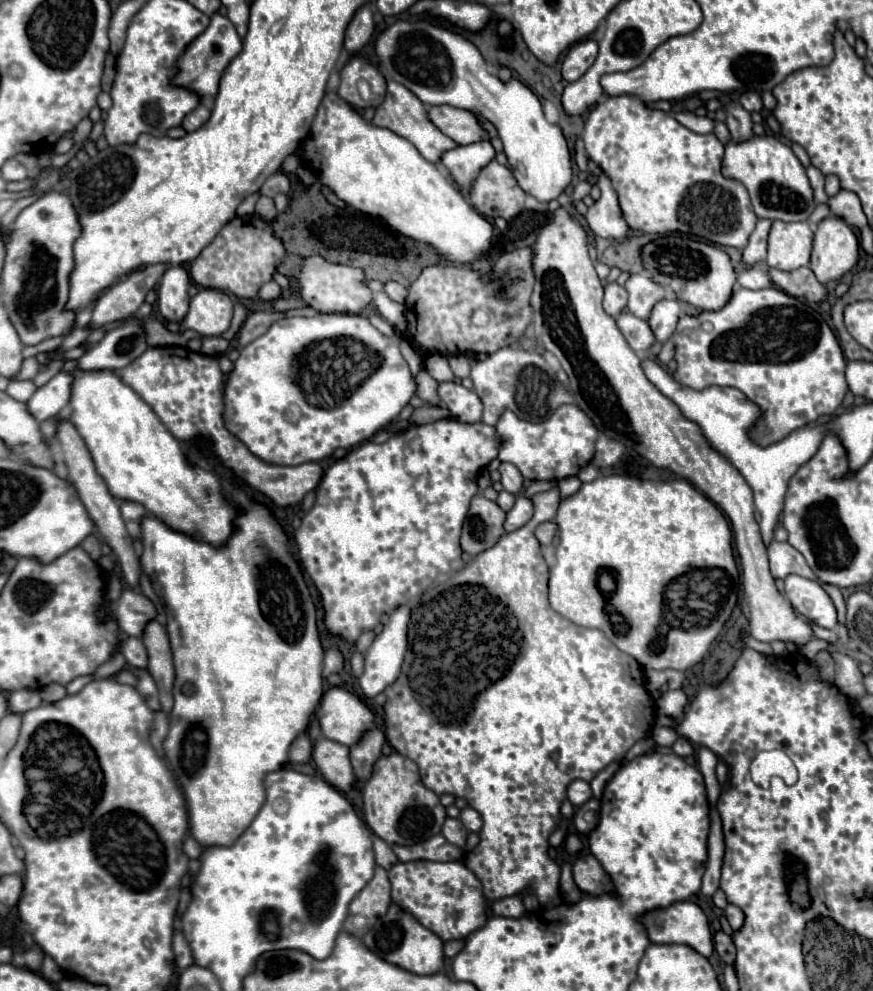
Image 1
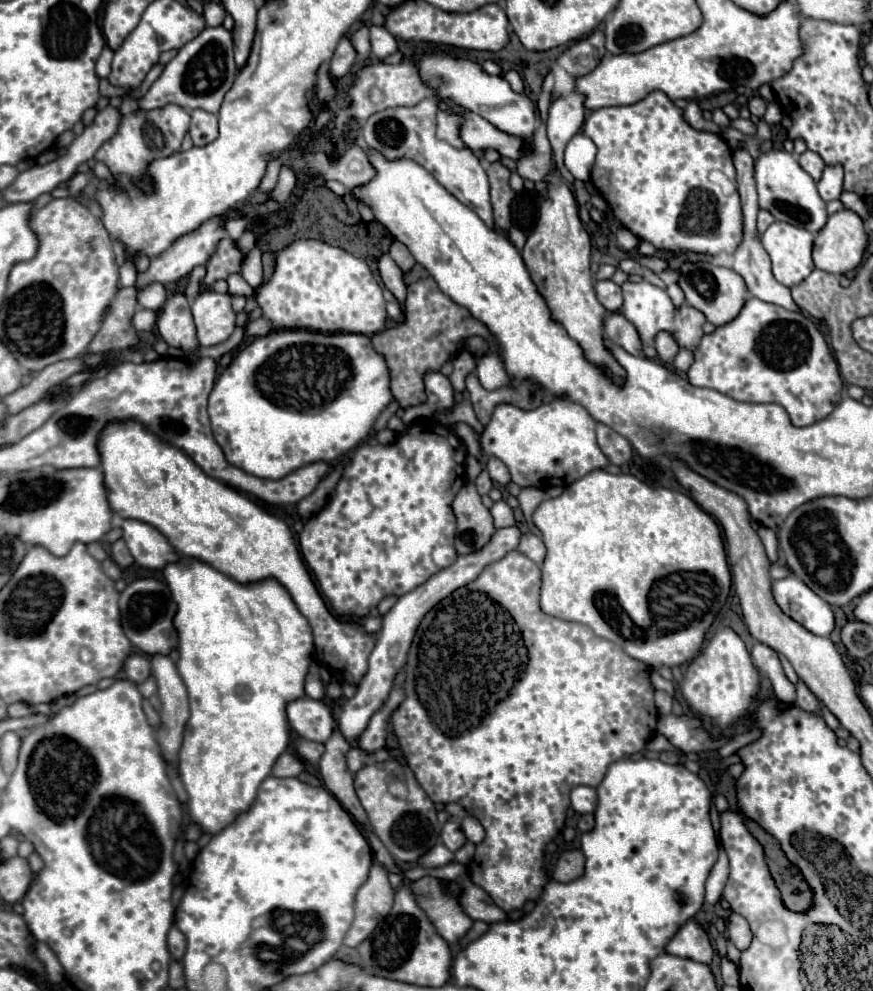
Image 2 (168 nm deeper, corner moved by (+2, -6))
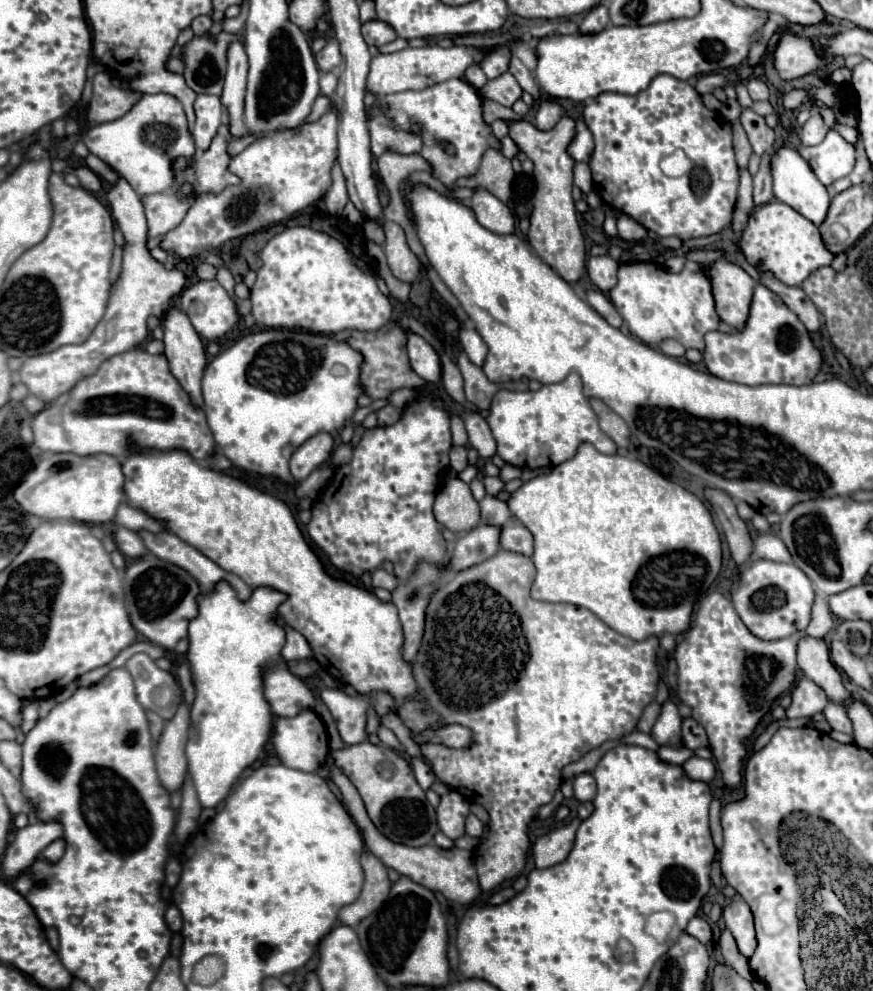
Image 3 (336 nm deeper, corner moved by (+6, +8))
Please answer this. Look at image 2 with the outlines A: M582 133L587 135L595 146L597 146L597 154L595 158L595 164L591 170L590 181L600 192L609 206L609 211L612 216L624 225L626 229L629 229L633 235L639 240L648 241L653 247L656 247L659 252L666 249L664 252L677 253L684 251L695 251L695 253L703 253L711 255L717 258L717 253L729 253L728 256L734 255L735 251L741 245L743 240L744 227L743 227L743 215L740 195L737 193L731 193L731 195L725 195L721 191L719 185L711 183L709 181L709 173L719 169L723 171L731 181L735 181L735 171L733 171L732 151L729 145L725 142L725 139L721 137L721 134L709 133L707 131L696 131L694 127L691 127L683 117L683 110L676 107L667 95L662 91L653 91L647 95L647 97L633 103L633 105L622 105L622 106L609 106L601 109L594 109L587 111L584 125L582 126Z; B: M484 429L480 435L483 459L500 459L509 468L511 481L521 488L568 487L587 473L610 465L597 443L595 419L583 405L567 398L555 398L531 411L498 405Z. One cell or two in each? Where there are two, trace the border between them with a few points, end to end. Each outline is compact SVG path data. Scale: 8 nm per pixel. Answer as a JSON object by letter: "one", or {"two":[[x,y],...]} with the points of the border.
{"A":"one","B":"one"}

